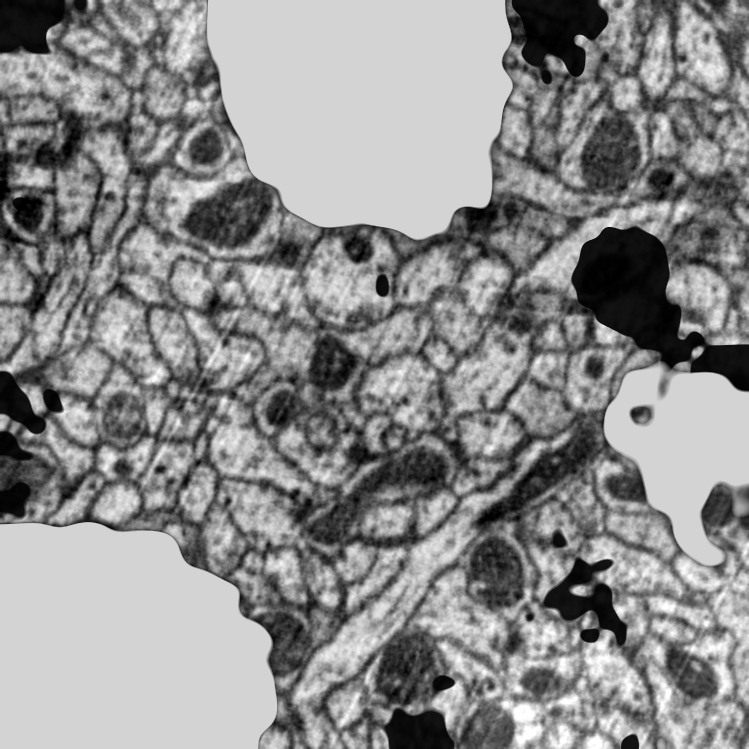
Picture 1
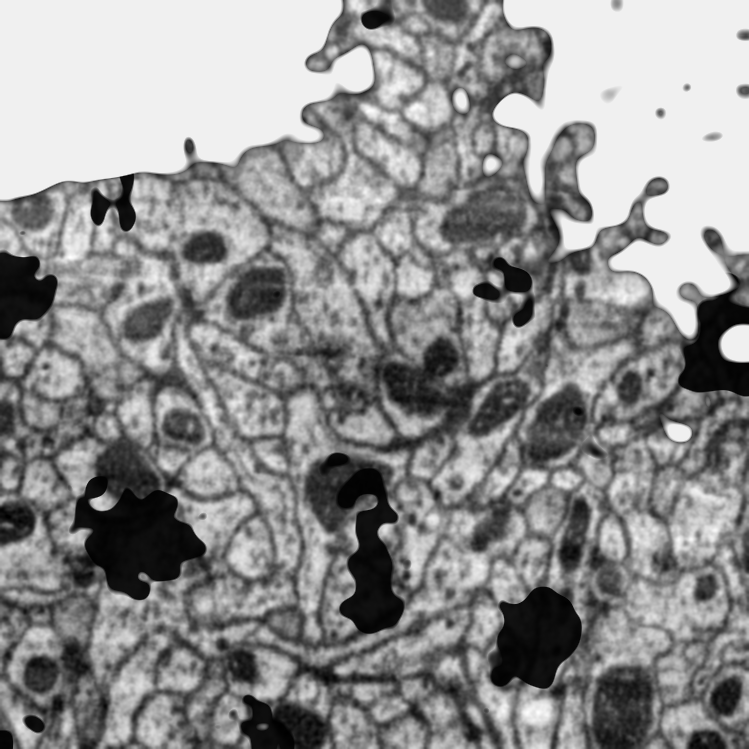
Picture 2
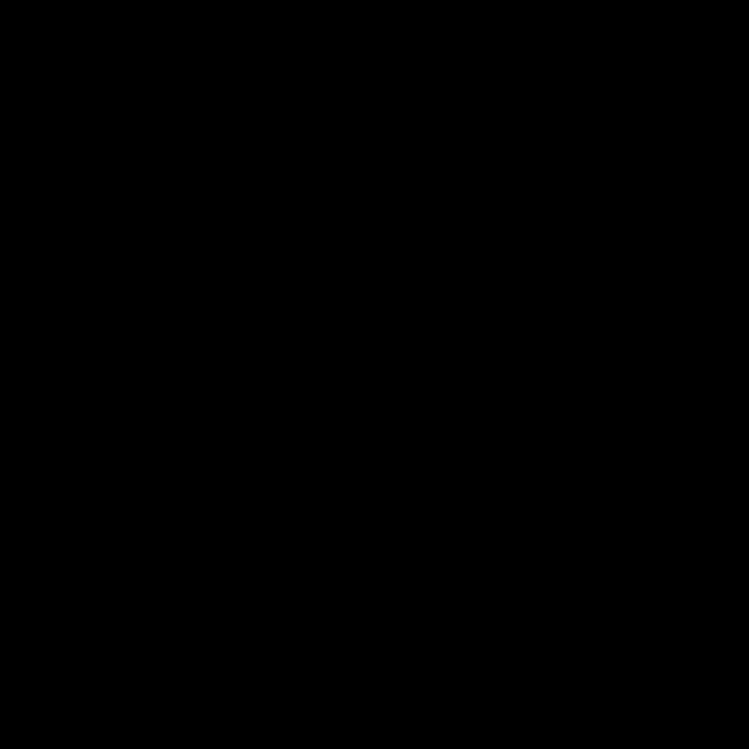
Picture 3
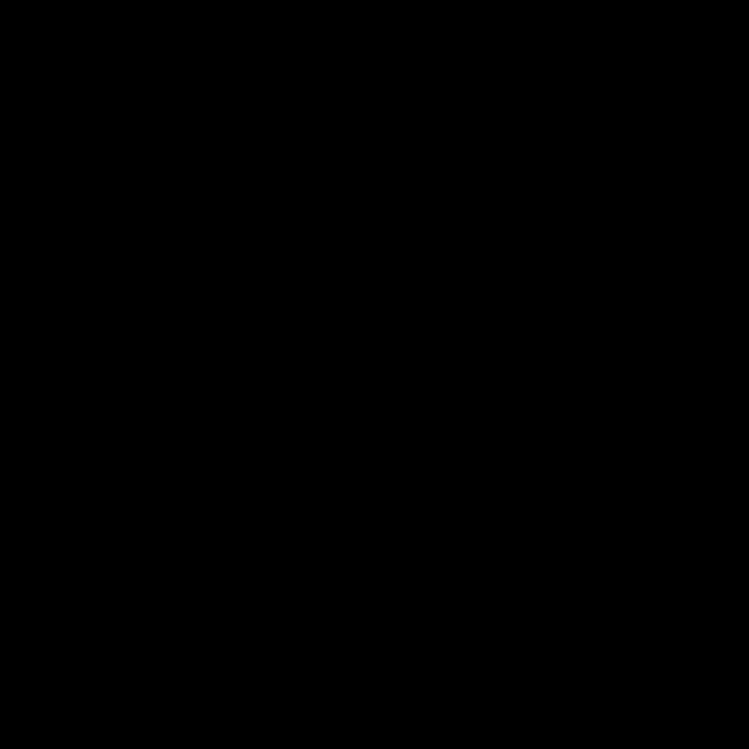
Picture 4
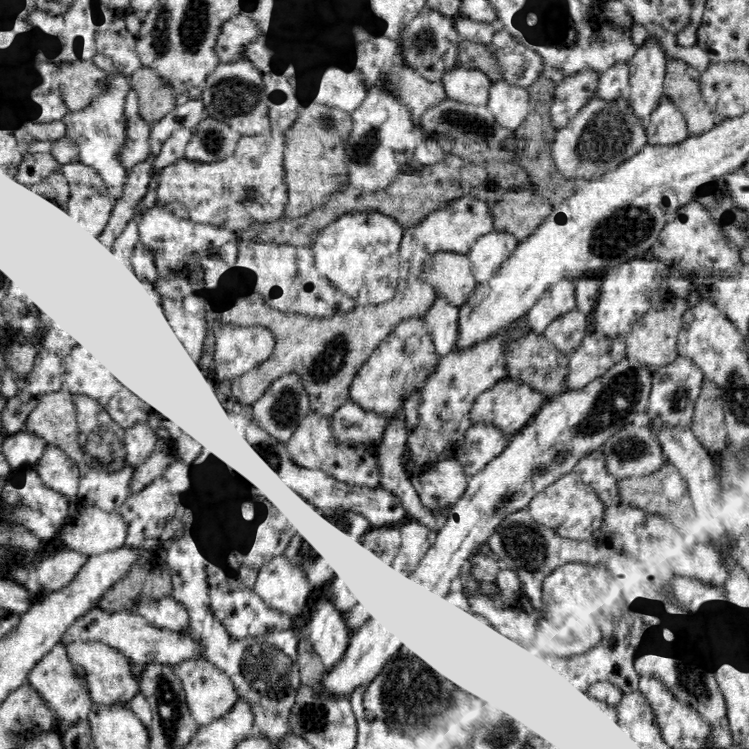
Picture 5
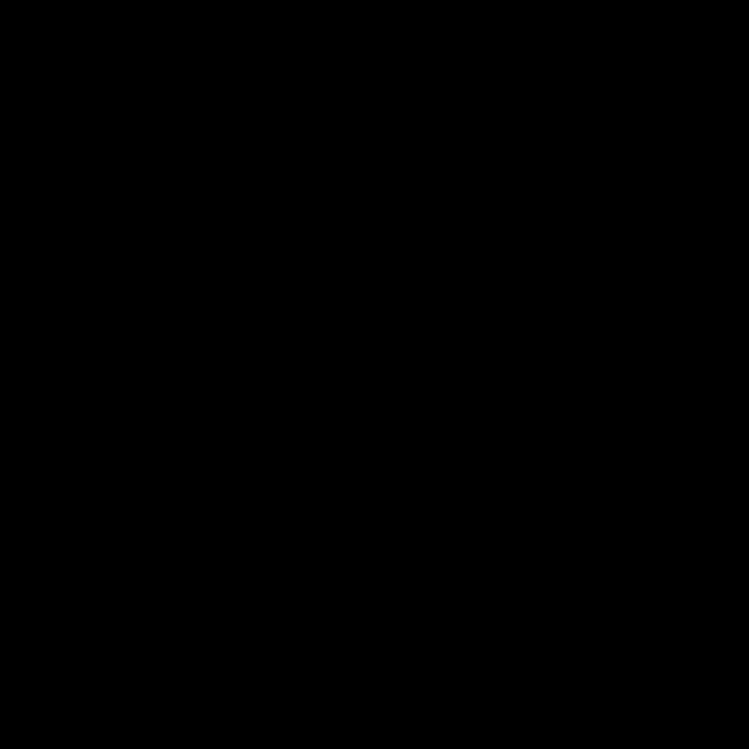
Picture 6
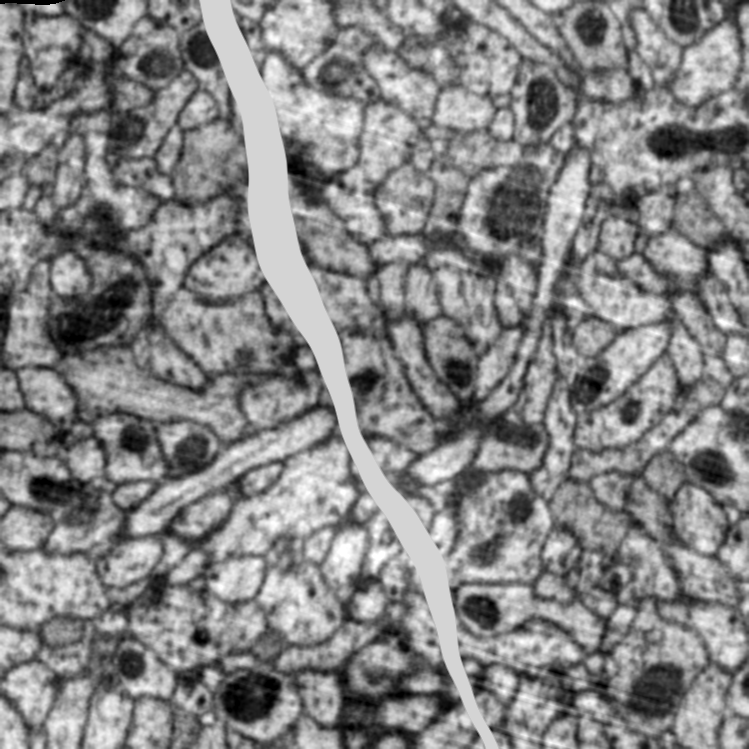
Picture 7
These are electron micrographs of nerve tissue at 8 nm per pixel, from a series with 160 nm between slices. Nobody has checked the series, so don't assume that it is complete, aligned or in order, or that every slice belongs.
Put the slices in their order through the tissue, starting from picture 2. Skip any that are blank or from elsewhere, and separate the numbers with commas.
2, 7, 5, 1

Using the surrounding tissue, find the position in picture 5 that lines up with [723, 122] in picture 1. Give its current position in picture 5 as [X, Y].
[720, 83]

